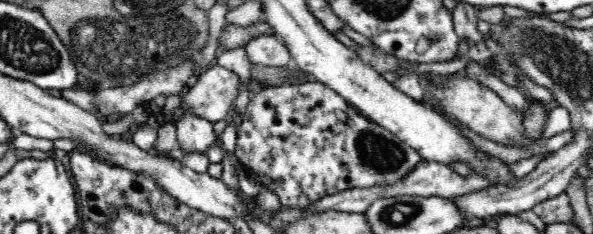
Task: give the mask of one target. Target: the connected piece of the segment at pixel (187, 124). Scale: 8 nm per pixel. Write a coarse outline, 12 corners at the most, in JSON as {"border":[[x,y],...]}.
{"border":[[180,93],[173,124],[183,150],[206,151],[214,142],[213,122]]}

